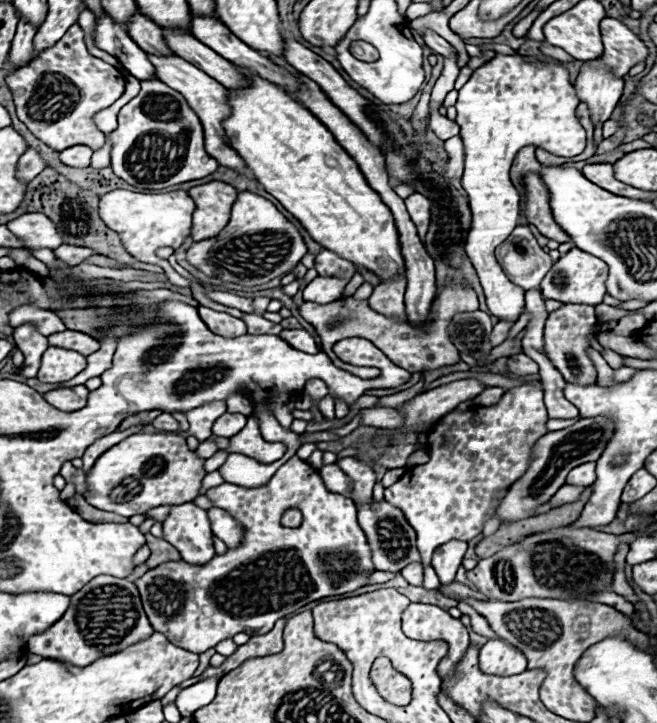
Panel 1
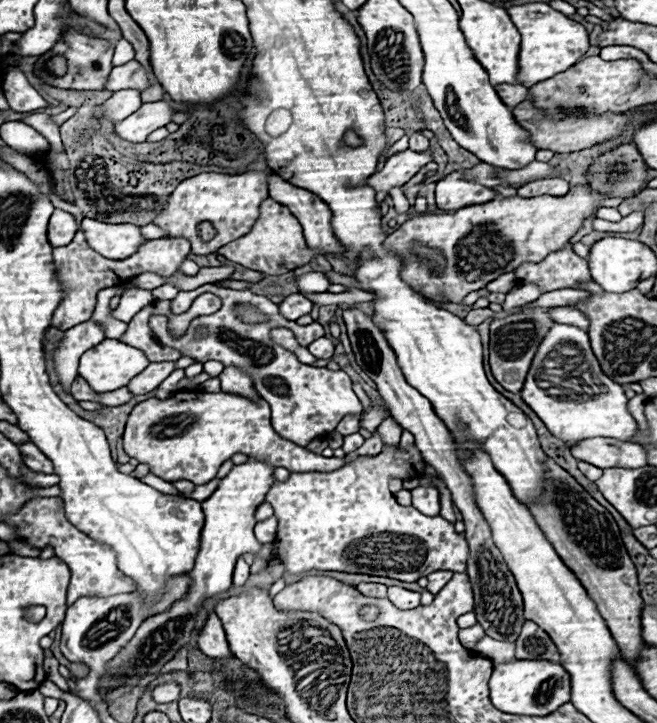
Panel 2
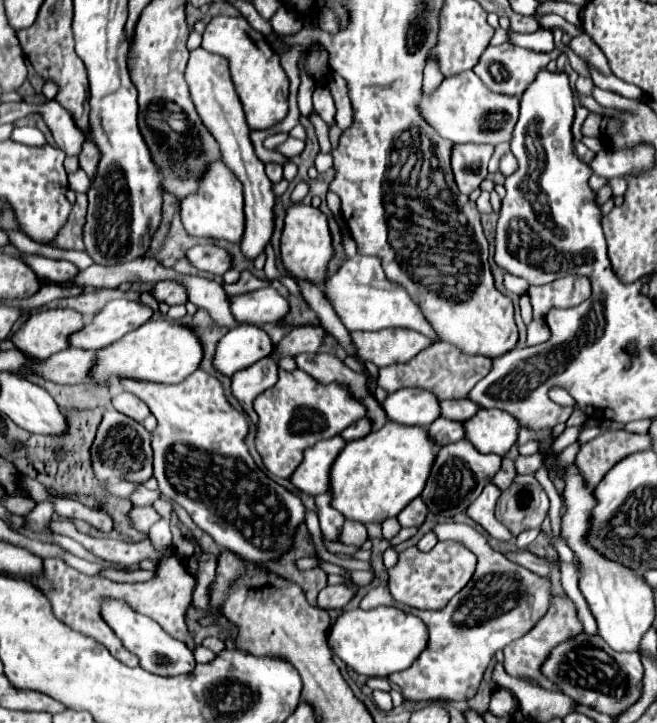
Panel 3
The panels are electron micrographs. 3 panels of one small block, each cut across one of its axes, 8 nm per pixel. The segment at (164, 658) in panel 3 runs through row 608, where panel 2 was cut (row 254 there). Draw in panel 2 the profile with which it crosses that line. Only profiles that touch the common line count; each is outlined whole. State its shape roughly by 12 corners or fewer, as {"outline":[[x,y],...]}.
{"outline":[[84,218],[88,244],[110,260],[124,260],[146,242],[134,224]]}

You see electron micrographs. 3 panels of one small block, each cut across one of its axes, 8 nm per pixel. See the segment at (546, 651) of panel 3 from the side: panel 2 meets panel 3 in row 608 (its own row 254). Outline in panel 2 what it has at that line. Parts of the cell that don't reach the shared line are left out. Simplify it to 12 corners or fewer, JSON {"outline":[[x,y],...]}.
{"outline":[[572,246],[522,264],[518,284],[542,294],[590,282],[588,262]]}

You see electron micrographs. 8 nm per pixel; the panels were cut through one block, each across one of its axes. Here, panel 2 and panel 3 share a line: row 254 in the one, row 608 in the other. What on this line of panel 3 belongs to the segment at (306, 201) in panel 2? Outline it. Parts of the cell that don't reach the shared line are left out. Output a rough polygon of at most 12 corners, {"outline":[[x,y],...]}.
{"outline":[[346,584],[326,586],[318,594],[320,608],[344,608],[354,596]]}

